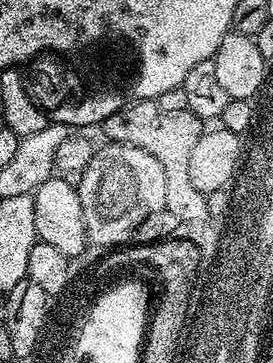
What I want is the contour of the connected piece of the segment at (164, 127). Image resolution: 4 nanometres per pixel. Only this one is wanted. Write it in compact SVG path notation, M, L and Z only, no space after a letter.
M129 101L126 106L105 118L102 131L109 143L120 142L122 145L133 145L134 148L144 149L154 156L162 166L166 180L166 198L164 210L166 214L180 224L190 220L203 218L207 210L207 197L190 184L188 161L190 152L194 152L194 144L198 144L202 133L202 120L188 110L182 112L162 112L155 101Z

